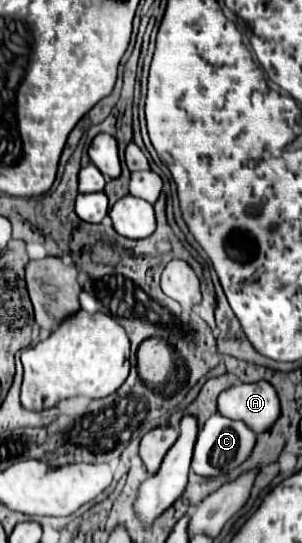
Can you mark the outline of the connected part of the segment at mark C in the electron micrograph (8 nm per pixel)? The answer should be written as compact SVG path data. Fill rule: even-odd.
M215 413L205 421L205 425L197 437L191 469L203 477L215 477L219 473L227 473L229 469L239 467L249 457L249 453L255 445L255 437L257 435L245 423L231 421L219 413Z

